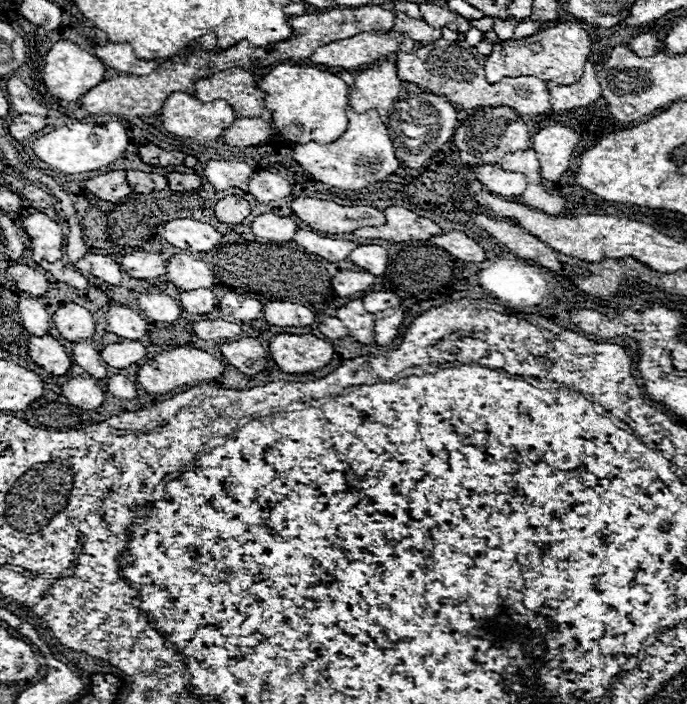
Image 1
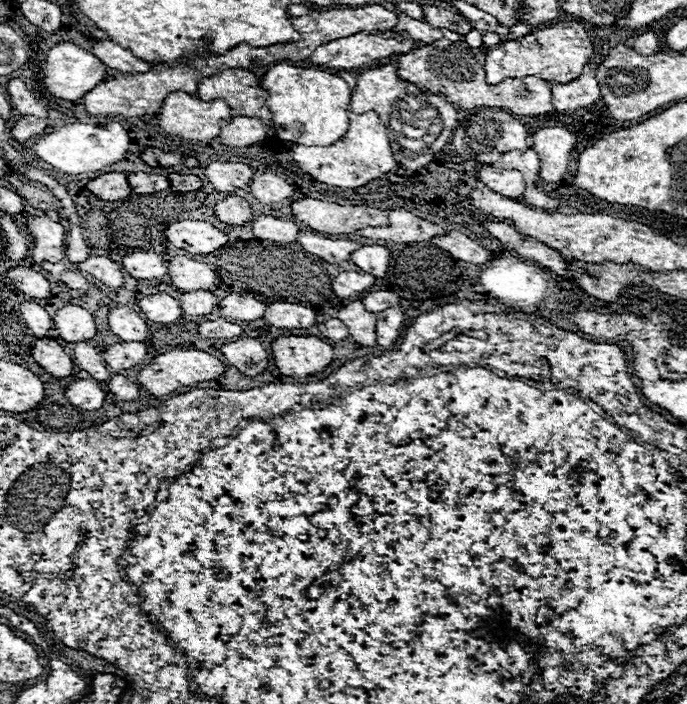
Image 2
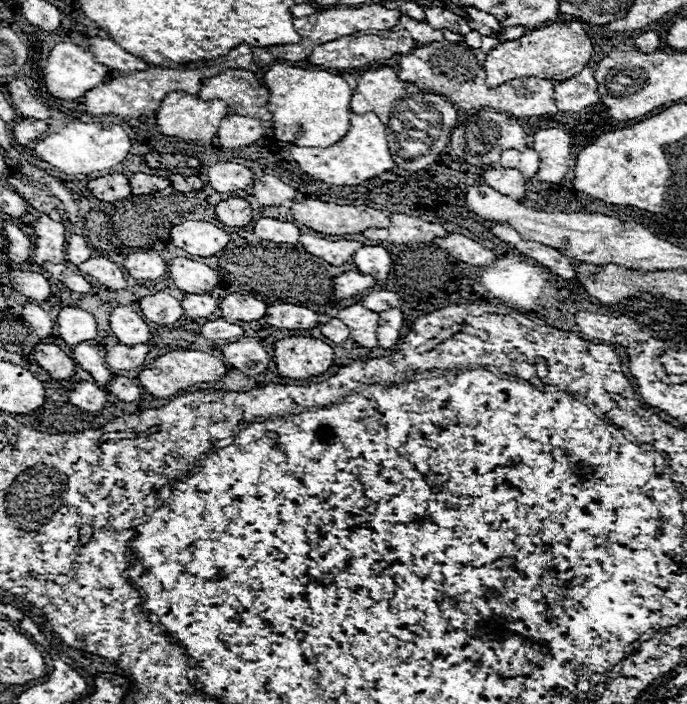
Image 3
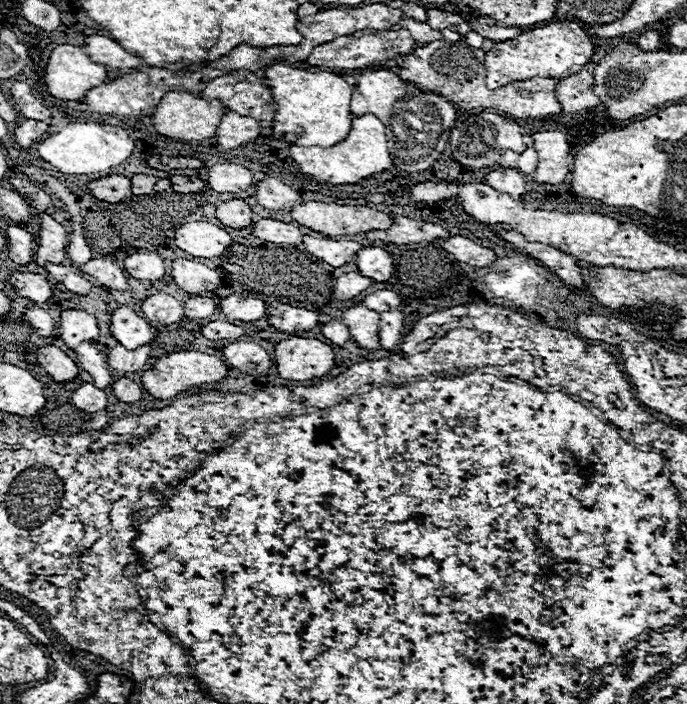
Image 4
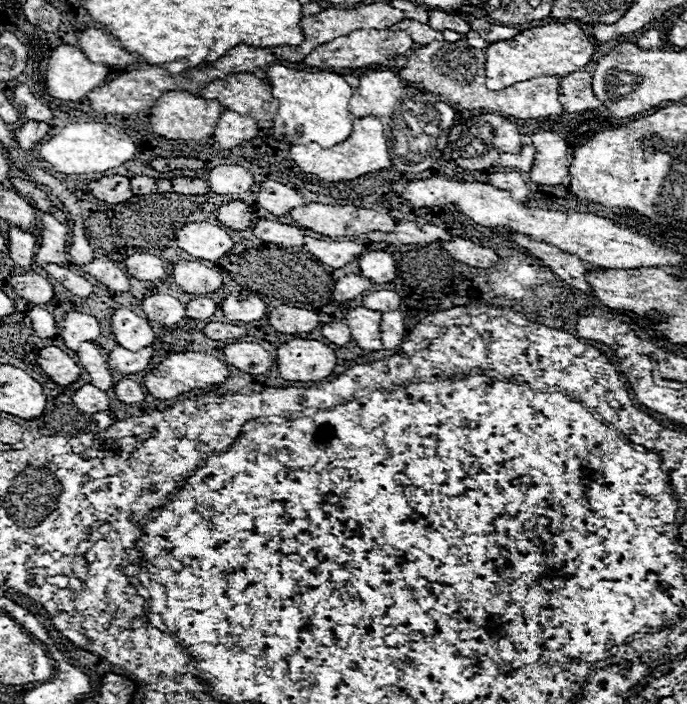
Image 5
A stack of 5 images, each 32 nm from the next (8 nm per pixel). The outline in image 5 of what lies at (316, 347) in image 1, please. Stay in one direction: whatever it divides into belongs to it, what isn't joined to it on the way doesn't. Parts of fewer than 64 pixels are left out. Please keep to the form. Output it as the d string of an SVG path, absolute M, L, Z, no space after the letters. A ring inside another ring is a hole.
M294 338L278 344L276 364L284 380L316 382L332 374L336 366L336 354L330 346L318 340Z

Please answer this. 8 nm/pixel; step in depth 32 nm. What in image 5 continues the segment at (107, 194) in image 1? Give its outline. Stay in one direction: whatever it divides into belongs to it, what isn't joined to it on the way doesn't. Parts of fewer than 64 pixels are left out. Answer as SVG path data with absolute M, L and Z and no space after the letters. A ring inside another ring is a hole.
M106 176L106 178L100 178L100 180L94 180L88 184L90 186L90 192L98 198L98 200L104 200L108 204L118 204L126 198L132 196L132 190L130 190L130 178L126 176Z

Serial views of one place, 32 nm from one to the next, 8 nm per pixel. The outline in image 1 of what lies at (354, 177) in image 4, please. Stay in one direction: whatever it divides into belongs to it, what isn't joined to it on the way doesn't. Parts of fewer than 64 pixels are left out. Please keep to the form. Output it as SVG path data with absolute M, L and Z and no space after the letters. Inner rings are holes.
M348 108L346 114L348 114L348 128L336 142L296 144L294 160L316 180L342 190L362 190L374 182L386 180L388 176L396 174L396 170L402 168L402 162L396 158L394 144L390 140L390 130L380 120L380 114L374 108L364 114L358 114L352 108Z

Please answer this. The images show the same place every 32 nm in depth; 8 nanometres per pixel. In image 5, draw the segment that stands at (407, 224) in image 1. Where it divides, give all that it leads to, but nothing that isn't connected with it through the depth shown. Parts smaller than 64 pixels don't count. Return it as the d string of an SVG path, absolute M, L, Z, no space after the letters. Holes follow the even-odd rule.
M398 220L392 232L368 232L366 238L370 242L386 242L386 244L430 244L450 240L450 232L436 224L416 224L412 220Z

